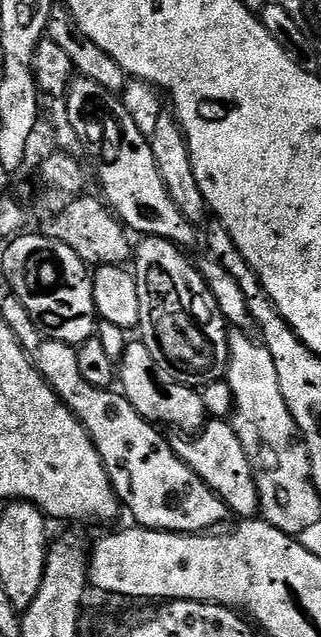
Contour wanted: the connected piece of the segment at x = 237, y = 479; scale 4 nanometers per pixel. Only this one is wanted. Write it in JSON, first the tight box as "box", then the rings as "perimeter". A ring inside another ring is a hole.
{"box":[171,421,262,520],"perimeter":[[[225,421],[206,422],[200,433],[194,434],[188,443],[186,436],[174,434],[171,442],[173,452],[196,473],[201,480],[225,502],[226,508],[242,520],[252,519],[262,510],[261,495],[257,492],[257,477],[241,438]]]}

